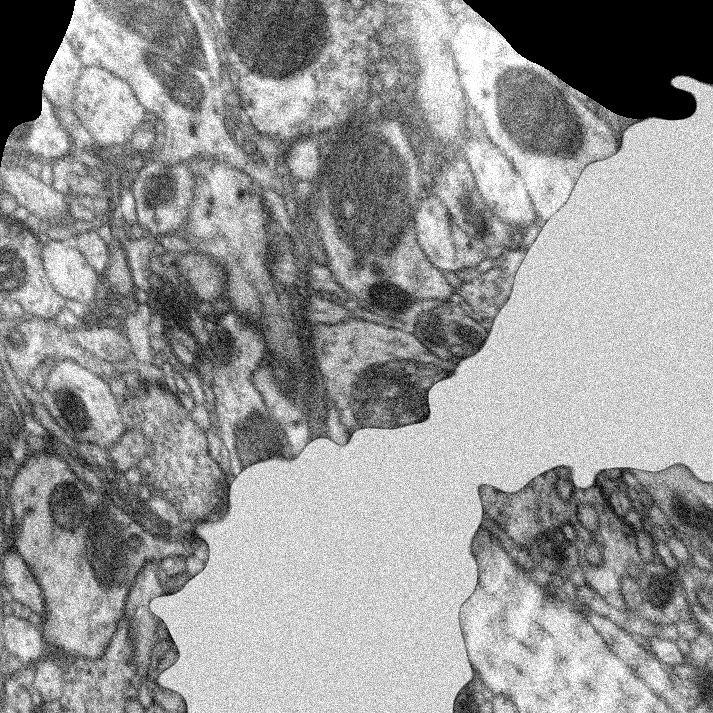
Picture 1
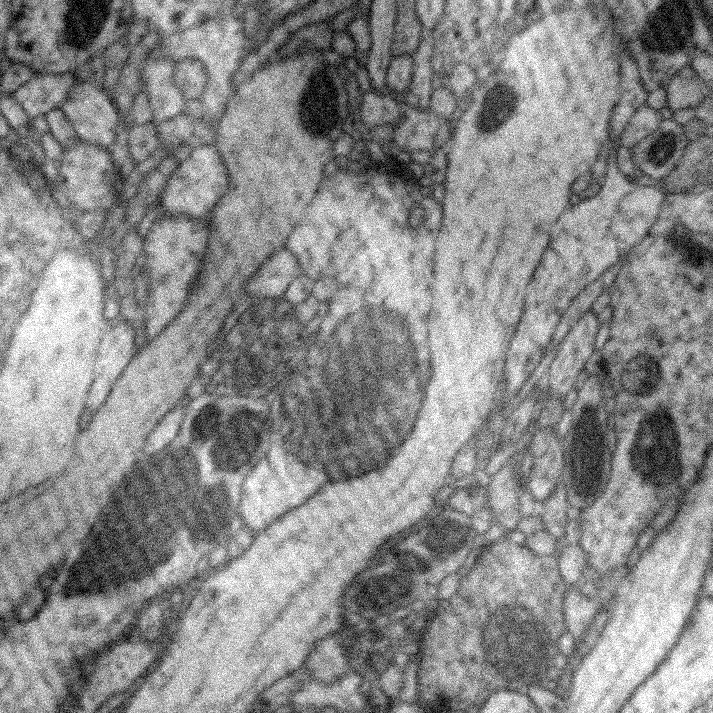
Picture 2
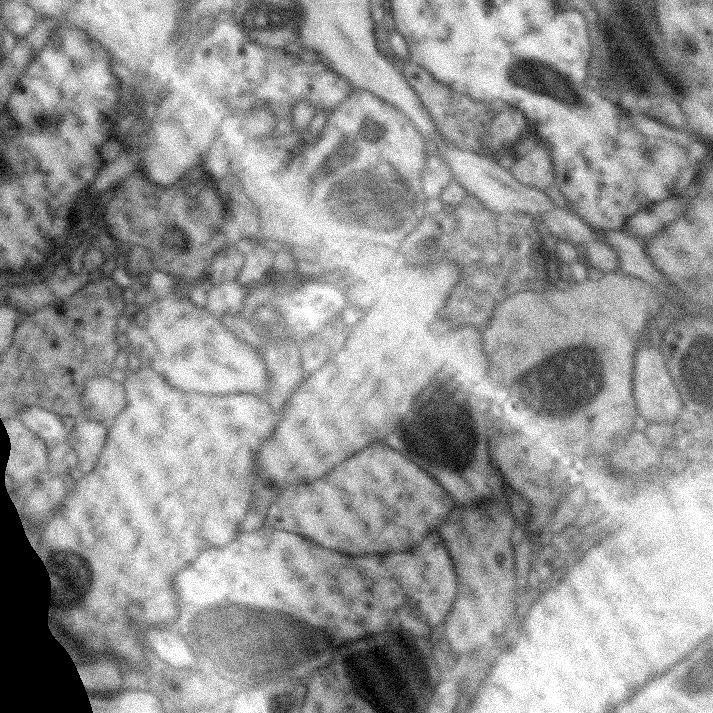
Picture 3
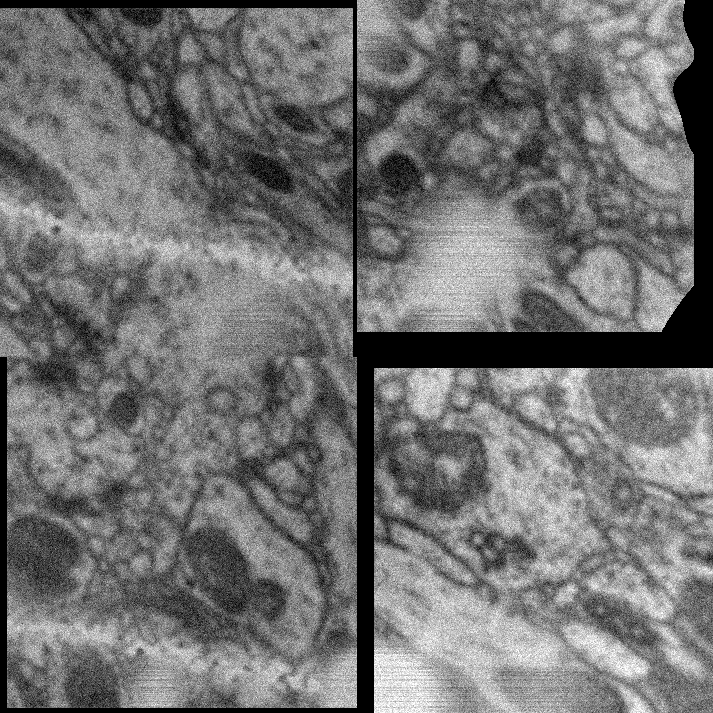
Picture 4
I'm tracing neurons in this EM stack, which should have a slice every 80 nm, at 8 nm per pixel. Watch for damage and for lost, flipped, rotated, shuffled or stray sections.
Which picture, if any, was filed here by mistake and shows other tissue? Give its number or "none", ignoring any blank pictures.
3

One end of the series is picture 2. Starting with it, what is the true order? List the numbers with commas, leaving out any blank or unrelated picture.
2, 1, 4

